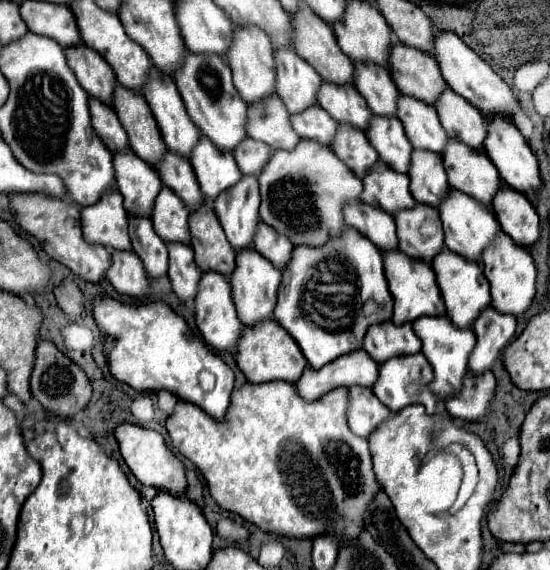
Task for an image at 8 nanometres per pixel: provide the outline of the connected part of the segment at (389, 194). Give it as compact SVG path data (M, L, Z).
M379 162L375 170L367 174L367 178L363 178L361 198L365 204L373 208L381 208L391 216L395 216L401 210L415 208L417 204L409 190L407 174L397 174L383 162Z

